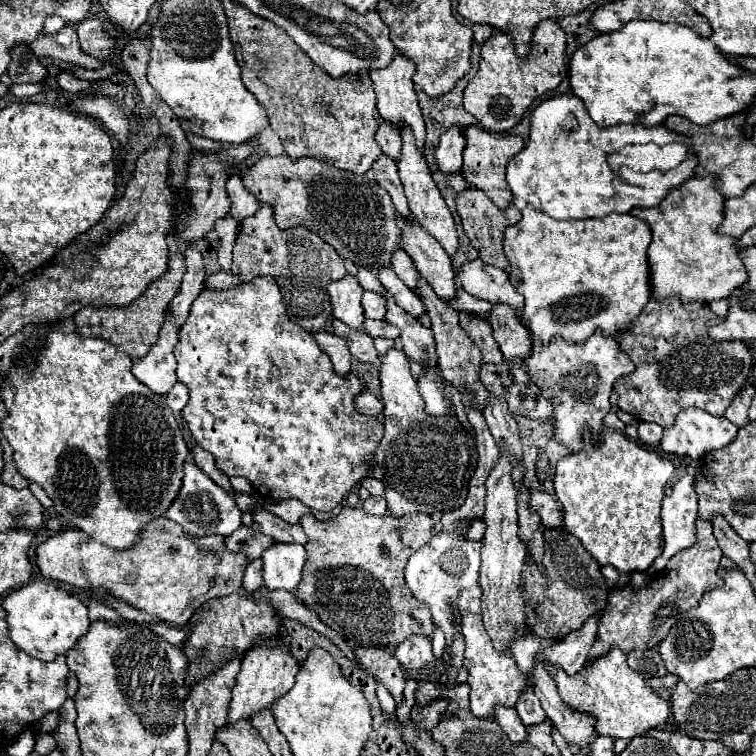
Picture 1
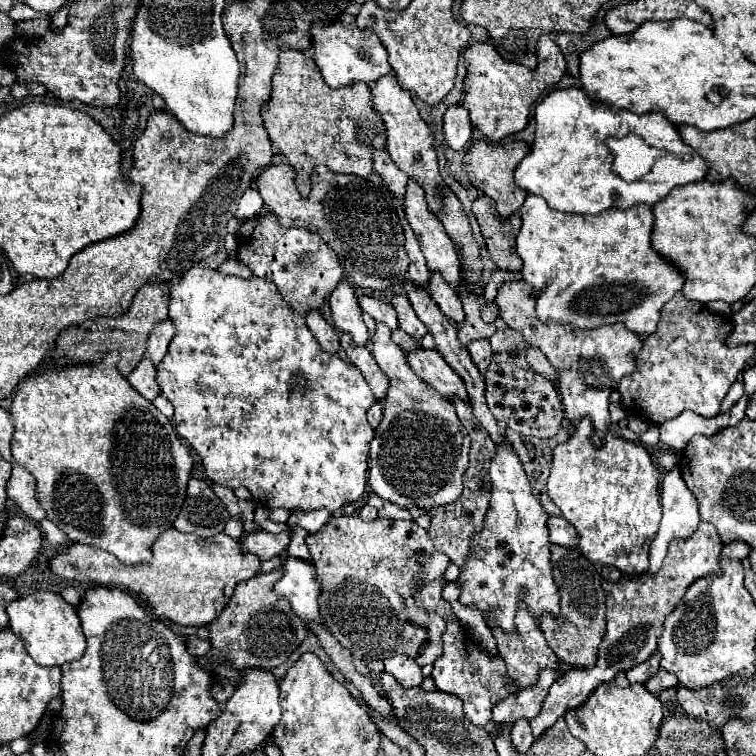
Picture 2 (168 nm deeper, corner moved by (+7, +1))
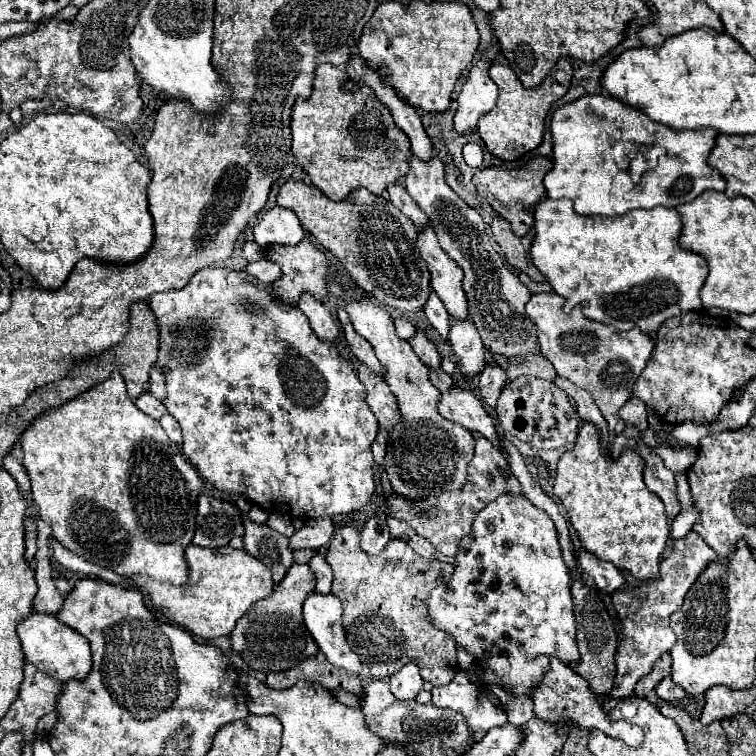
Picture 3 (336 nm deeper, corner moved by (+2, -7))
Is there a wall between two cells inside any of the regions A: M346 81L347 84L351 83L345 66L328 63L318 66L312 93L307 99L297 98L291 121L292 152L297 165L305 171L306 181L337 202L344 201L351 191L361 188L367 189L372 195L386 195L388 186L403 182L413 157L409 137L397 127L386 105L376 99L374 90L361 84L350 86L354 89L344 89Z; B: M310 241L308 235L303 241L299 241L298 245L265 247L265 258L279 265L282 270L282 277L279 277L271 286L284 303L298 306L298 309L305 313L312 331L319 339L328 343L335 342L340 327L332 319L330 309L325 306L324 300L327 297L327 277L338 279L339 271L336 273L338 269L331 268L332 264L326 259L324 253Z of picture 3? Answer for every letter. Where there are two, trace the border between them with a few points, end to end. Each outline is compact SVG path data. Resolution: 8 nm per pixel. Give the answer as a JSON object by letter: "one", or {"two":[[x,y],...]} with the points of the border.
{"A":"one","B":{"two":[[323,301],[308,292],[304,292],[299,297],[297,305]]}}

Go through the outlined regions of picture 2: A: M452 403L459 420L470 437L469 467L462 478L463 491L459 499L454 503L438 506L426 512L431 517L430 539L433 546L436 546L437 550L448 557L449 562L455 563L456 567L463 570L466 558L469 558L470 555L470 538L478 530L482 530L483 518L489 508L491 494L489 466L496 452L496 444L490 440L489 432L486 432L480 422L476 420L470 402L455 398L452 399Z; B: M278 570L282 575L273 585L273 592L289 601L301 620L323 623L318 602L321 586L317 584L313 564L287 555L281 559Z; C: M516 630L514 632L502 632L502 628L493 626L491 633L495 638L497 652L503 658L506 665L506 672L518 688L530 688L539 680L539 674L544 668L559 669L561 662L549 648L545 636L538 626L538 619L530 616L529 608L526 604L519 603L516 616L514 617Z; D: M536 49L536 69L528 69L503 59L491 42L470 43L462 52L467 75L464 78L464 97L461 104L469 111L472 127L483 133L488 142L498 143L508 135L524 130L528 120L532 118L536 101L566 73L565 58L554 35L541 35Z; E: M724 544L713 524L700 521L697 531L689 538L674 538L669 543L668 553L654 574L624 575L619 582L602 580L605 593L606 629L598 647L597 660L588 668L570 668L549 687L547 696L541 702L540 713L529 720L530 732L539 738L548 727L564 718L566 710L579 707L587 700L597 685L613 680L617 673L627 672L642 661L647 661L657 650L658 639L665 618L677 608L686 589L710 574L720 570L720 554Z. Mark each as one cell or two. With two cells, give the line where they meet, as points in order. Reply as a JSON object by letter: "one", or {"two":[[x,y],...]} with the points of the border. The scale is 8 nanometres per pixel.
{"A":"one","B":"one","C":"one","D":"one","E":"one"}

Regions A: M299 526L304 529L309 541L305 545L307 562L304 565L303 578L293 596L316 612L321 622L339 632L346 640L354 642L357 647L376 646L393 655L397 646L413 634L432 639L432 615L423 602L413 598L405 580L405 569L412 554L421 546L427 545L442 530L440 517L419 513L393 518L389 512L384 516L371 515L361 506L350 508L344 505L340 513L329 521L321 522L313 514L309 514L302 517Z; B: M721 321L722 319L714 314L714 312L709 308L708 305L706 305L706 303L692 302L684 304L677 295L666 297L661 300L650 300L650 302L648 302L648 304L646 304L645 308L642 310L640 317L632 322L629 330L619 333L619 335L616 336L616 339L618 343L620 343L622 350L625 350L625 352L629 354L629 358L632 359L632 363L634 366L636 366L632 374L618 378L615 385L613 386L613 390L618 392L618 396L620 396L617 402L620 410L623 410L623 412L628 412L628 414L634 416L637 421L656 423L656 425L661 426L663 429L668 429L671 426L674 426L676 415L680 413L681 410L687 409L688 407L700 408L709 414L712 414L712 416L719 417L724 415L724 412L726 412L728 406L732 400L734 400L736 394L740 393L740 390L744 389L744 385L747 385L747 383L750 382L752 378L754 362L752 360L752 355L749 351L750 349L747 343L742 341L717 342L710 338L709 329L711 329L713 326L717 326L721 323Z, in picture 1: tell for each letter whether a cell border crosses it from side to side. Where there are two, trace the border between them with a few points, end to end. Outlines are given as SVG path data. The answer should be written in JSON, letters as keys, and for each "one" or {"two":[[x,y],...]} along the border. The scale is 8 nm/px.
{"A":"one","B":"one"}

